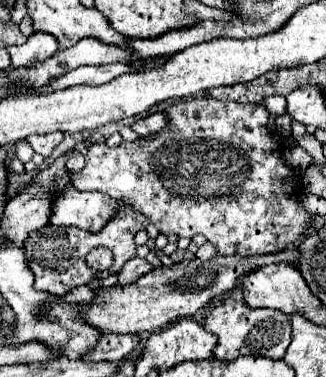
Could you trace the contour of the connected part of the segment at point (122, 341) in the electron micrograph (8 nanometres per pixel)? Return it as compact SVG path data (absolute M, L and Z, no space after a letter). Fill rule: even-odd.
M103 333L99 339L99 349L91 353L91 357L83 357L87 361L121 361L127 353L137 349L141 335L137 333Z

